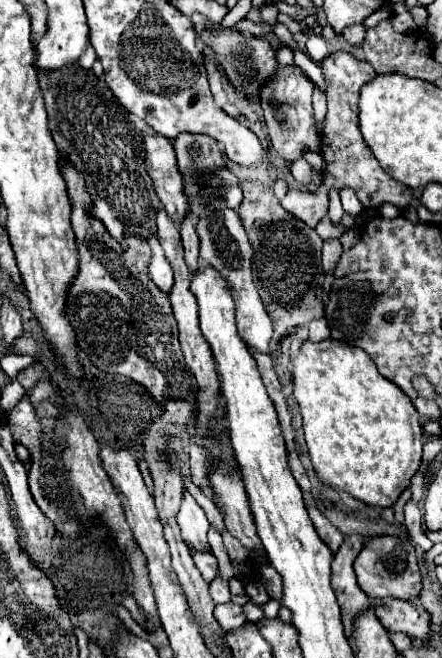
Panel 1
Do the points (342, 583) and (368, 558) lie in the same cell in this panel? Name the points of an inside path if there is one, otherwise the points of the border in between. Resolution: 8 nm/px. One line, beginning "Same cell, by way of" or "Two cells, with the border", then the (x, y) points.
Two cells, with the border (367, 539), (365, 546), (362, 546), (361, 552), (358, 552), (357, 558), (354, 560), (353, 569), (357, 578), (357, 585), (370, 597), (370, 600)

